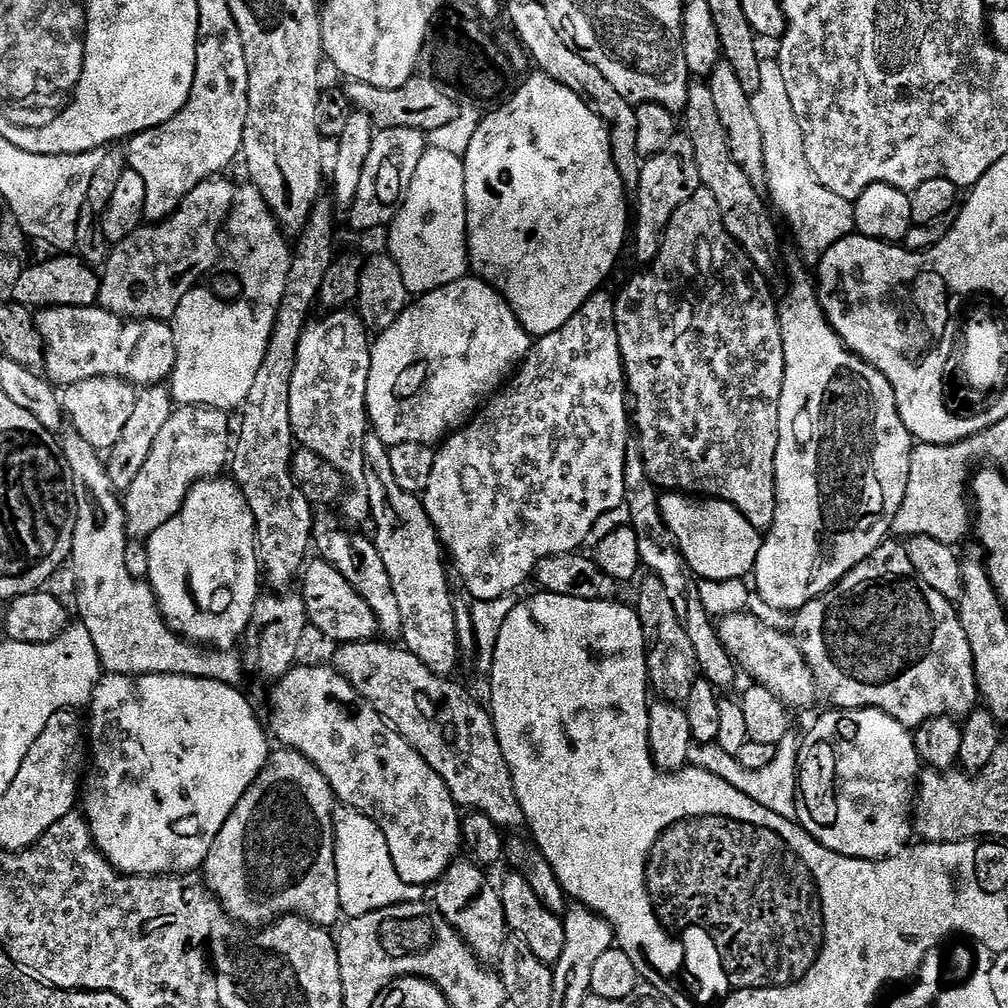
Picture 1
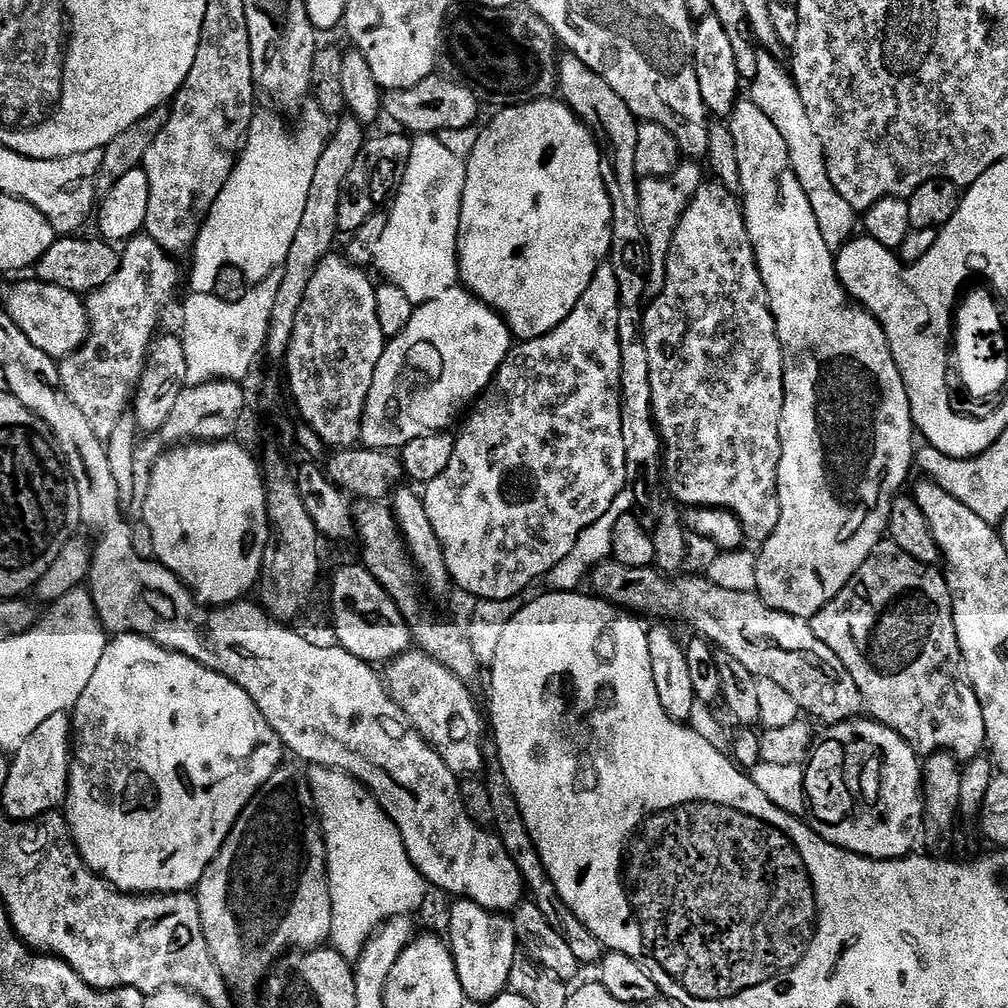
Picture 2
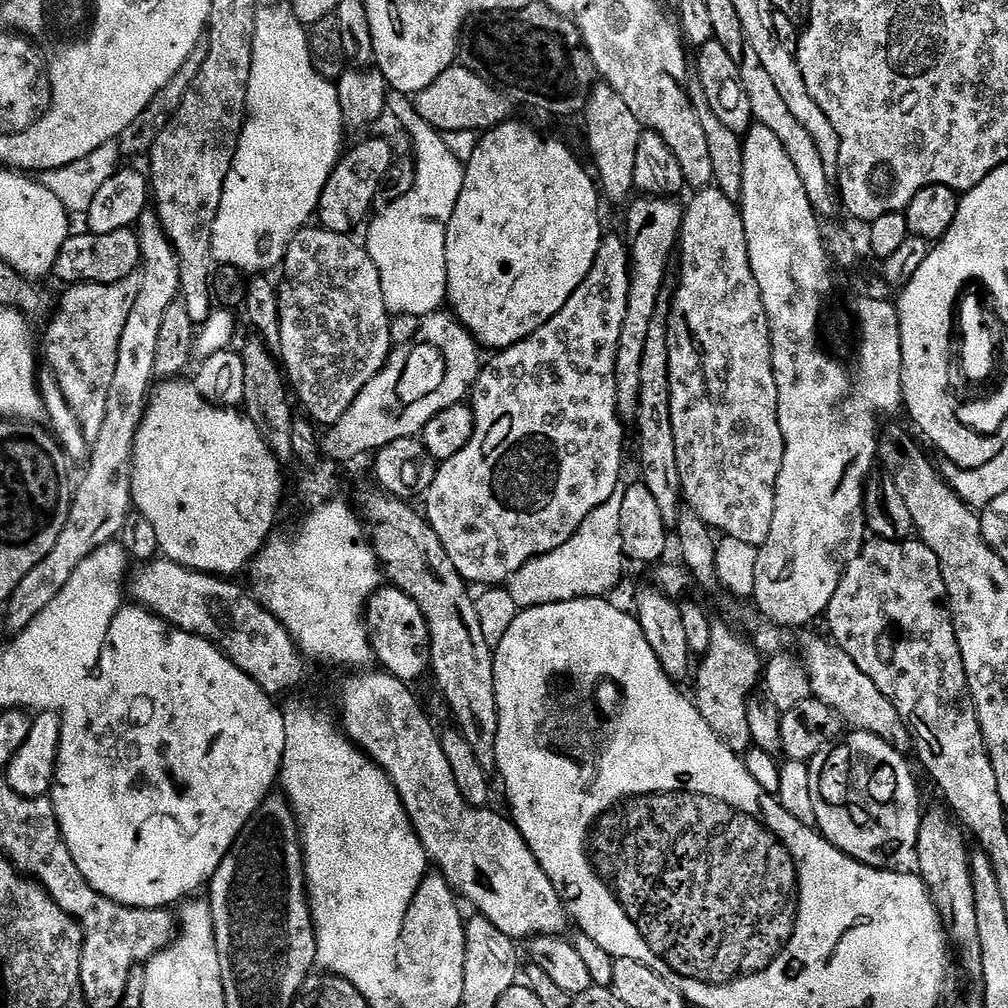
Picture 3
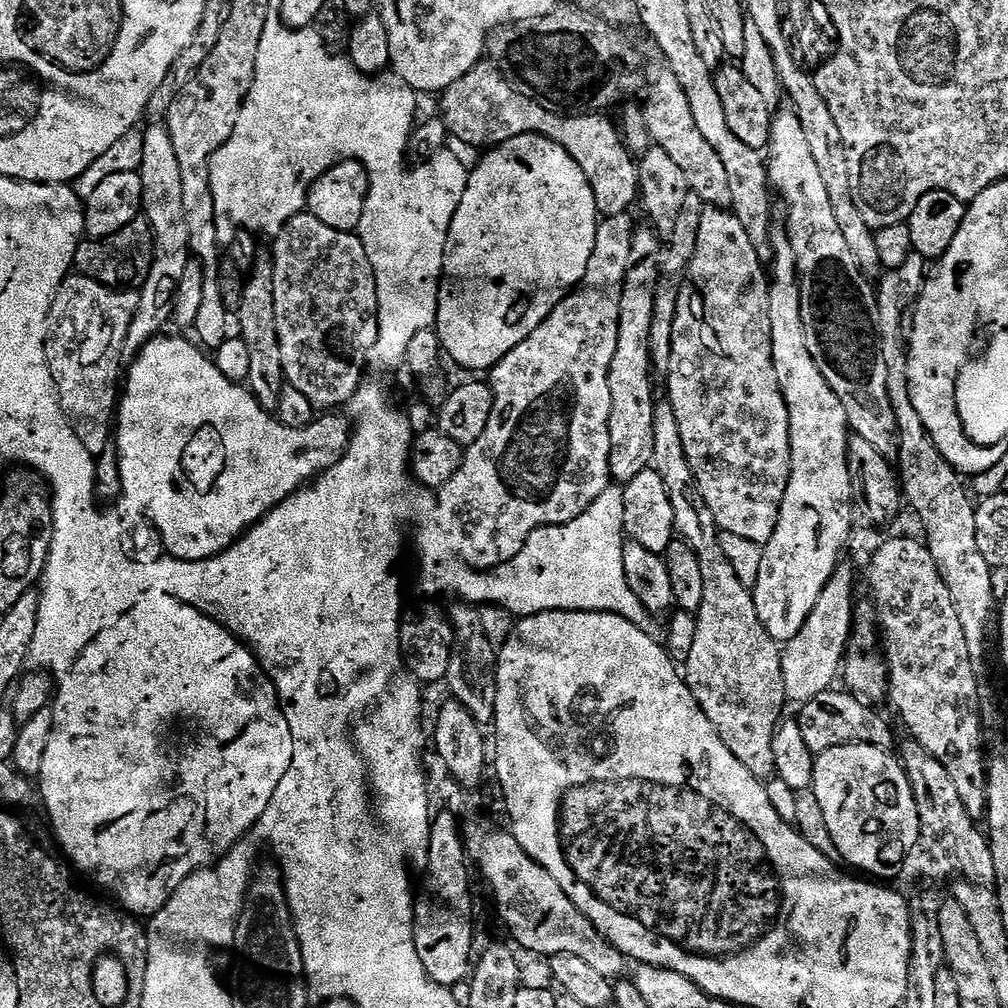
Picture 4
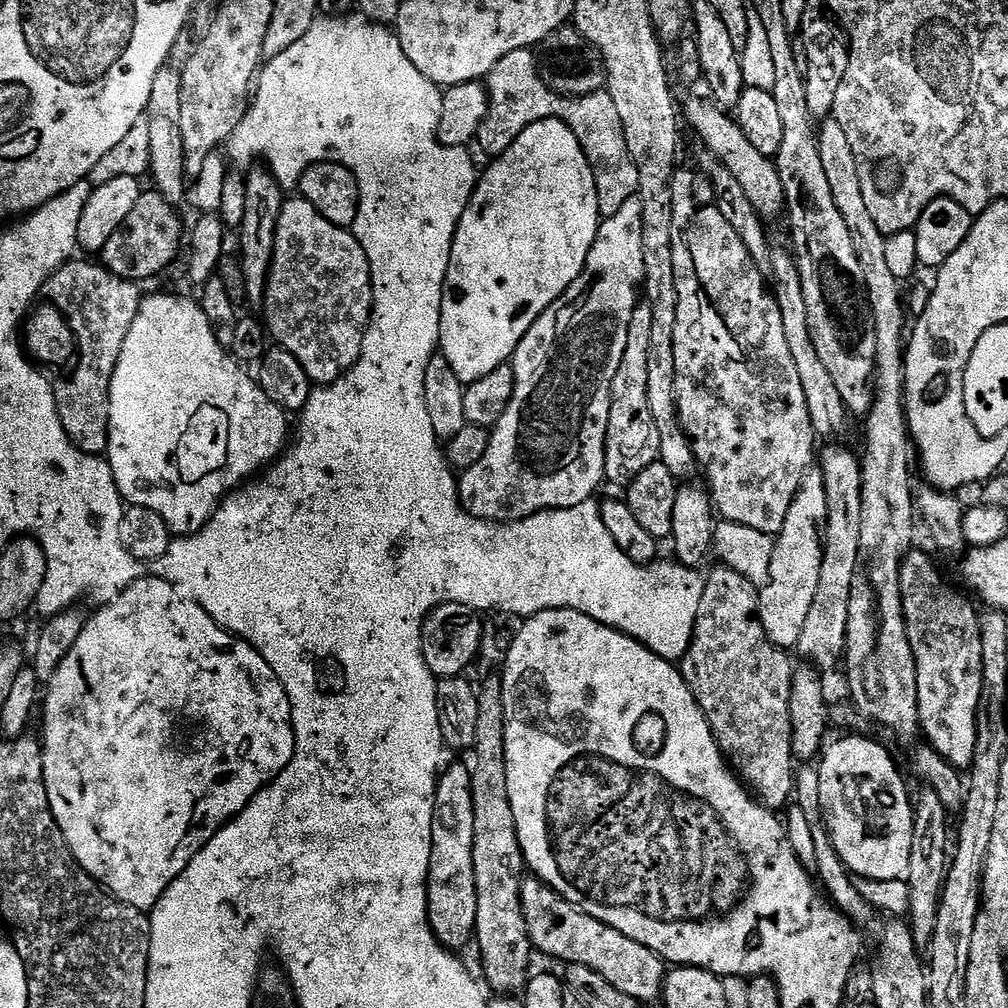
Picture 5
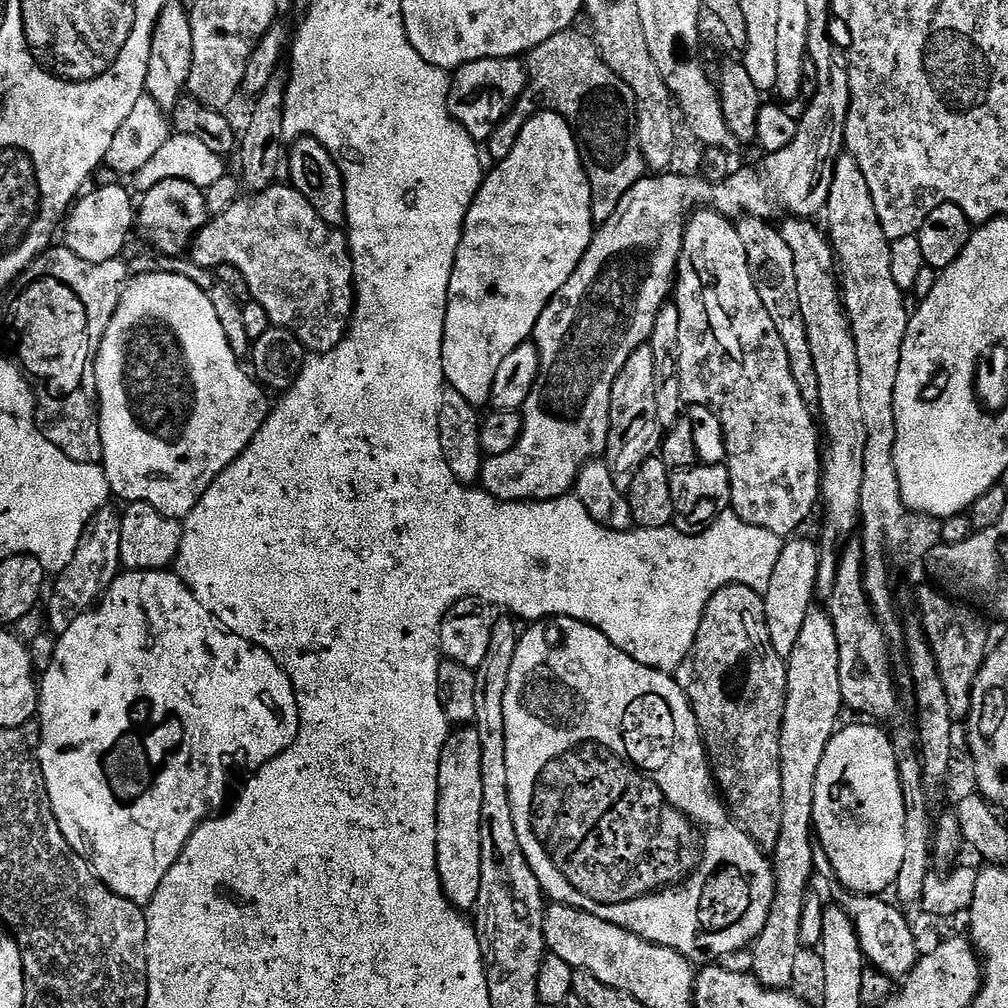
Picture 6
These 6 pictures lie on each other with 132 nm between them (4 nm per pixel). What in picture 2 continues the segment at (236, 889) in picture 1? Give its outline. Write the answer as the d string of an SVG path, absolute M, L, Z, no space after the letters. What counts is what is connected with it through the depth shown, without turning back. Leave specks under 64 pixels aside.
M282 766L273 776L256 791L256 796L242 810L238 822L230 830L226 842L220 853L214 858L212 865L202 874L199 884L194 889L194 895L200 911L200 925L204 931L204 937L208 943L208 949L212 955L212 962L222 974L224 985L229 993L234 994L244 1004L252 1004L256 995L260 992L260 983L268 971L273 971L274 965L283 960L293 950L311 950L322 948L329 943L332 935L332 899L330 898L330 886L328 885L328 855L324 845L324 831L320 825L320 814L316 810L316 799L312 797L312 787L308 785L308 777L303 771L296 768Z

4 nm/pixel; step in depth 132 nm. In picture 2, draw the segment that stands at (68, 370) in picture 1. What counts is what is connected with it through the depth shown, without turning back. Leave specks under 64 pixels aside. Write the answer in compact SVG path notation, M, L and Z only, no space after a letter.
M29 278L20 280L2 300L3 308L18 322L18 330L38 346L38 350L46 350L58 362L71 352L77 352L88 336L88 309L85 301L70 290L62 290L62 286L50 286L46 282Z

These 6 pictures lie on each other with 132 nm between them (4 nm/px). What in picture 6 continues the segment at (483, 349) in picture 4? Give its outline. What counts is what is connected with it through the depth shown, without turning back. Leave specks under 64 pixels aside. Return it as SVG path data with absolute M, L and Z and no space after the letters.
M551 110L543 111L521 123L518 142L514 146L514 150L510 150L510 154L495 165L496 169L493 172L491 169L485 175L478 194L466 214L466 222L462 230L462 242L458 242L458 254L454 258L454 270L450 274L446 326L442 334L442 370L444 371L447 387L458 390L458 394L462 394L462 398L466 398L466 402L477 406L487 405L491 401L494 377L498 374L502 361L513 350L518 350L518 346L529 343L530 337L536 331L536 323L542 314L542 310L546 310L546 306L554 298L554 294L558 294L558 290L562 290L562 286L566 286L566 282L582 262L586 250L592 245L594 235L592 191L590 190L588 176L584 172L584 163L580 157L580 146L576 139L576 133L573 125L565 116L560 116L557 112Z

